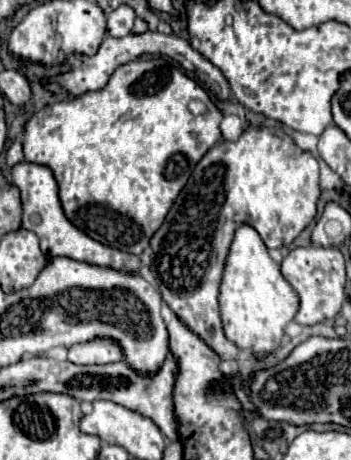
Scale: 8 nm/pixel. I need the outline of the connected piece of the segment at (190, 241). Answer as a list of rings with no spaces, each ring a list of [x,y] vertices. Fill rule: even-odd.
[[[248,127],[236,141],[218,141],[194,167],[188,185],[174,201],[166,221],[152,237],[154,251],[152,275],[162,291],[162,299],[190,327],[208,347],[212,347],[222,361],[232,361],[238,355],[238,347],[226,339],[222,331],[218,311],[218,287],[224,271],[224,261],[238,223],[250,223],[262,237],[268,249],[290,245],[300,231],[314,219],[316,203],[320,197],[318,161],[312,153],[302,151],[294,139],[278,127]]]

